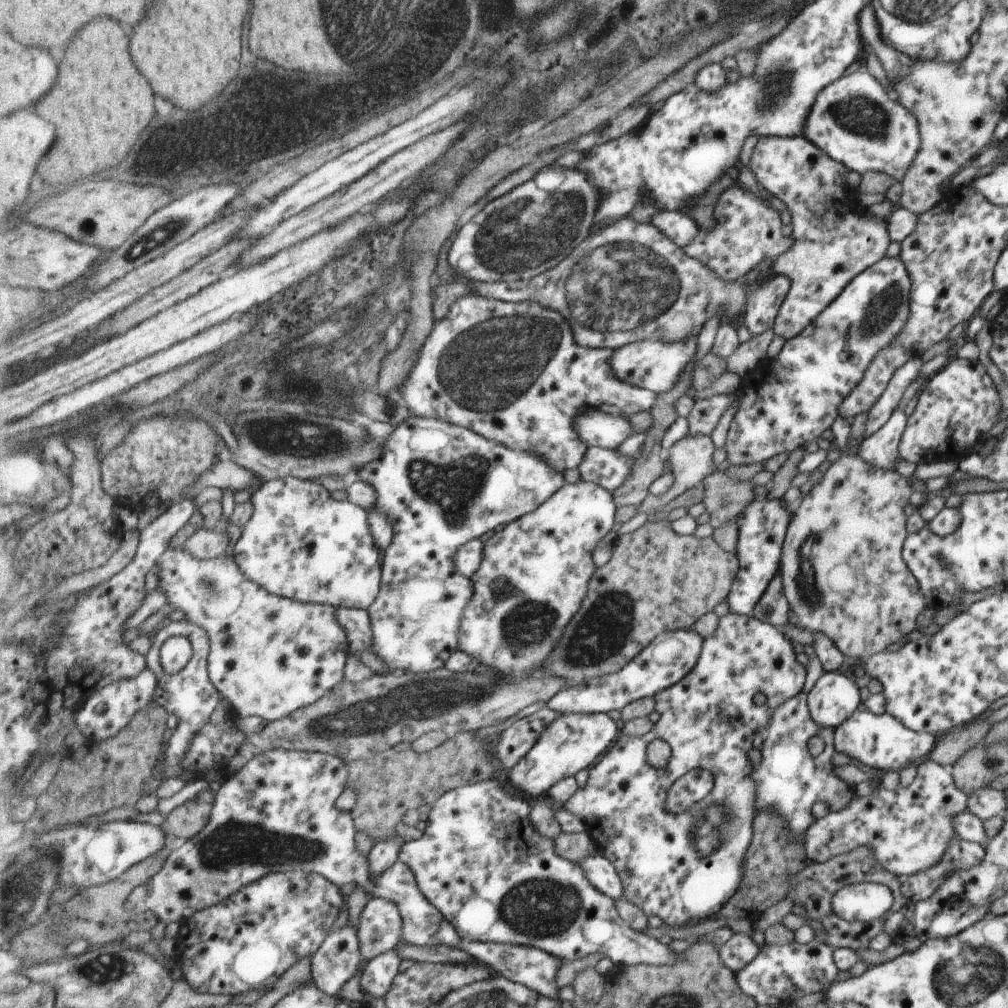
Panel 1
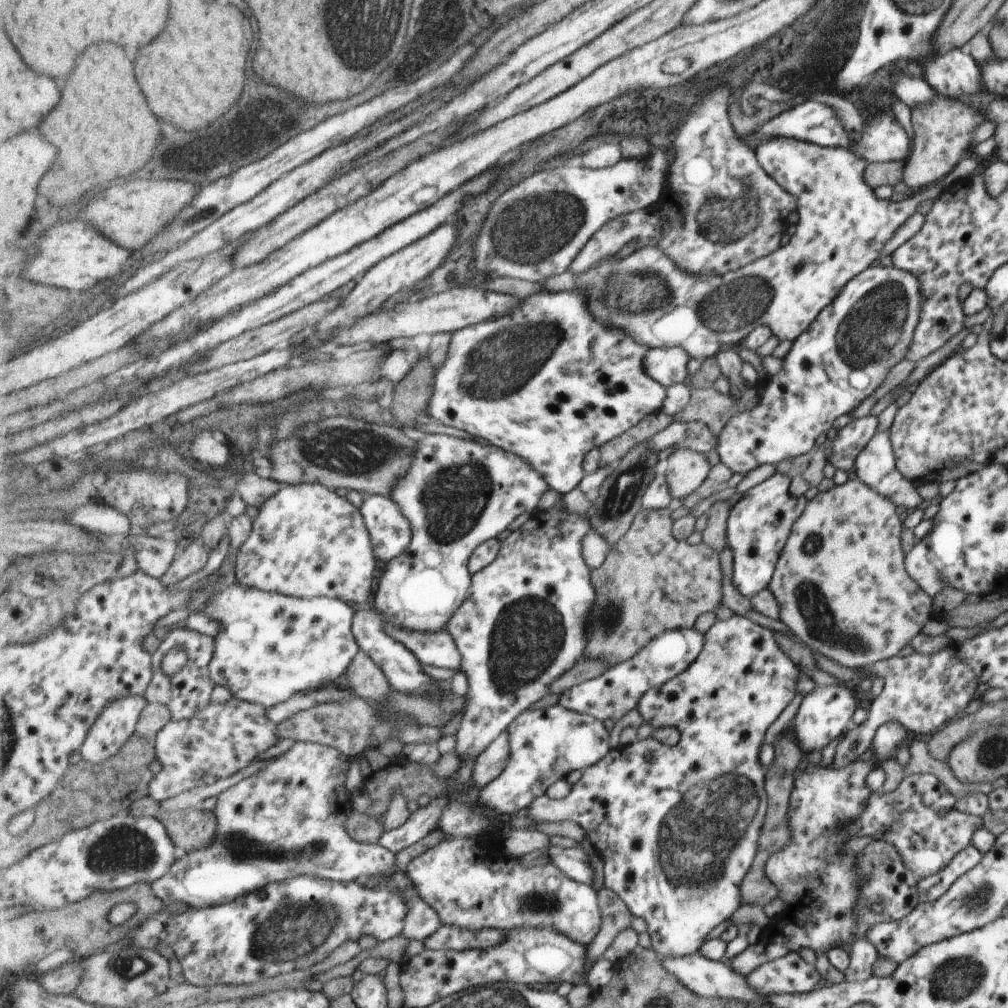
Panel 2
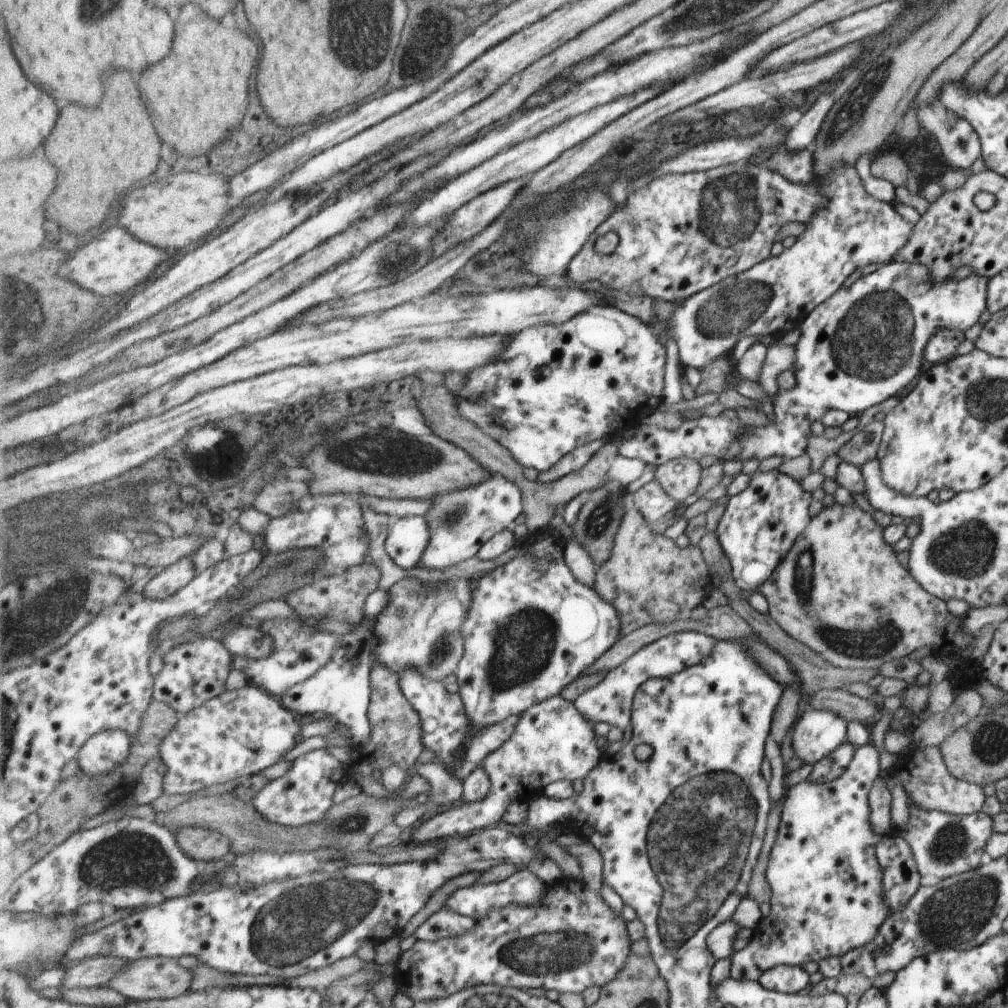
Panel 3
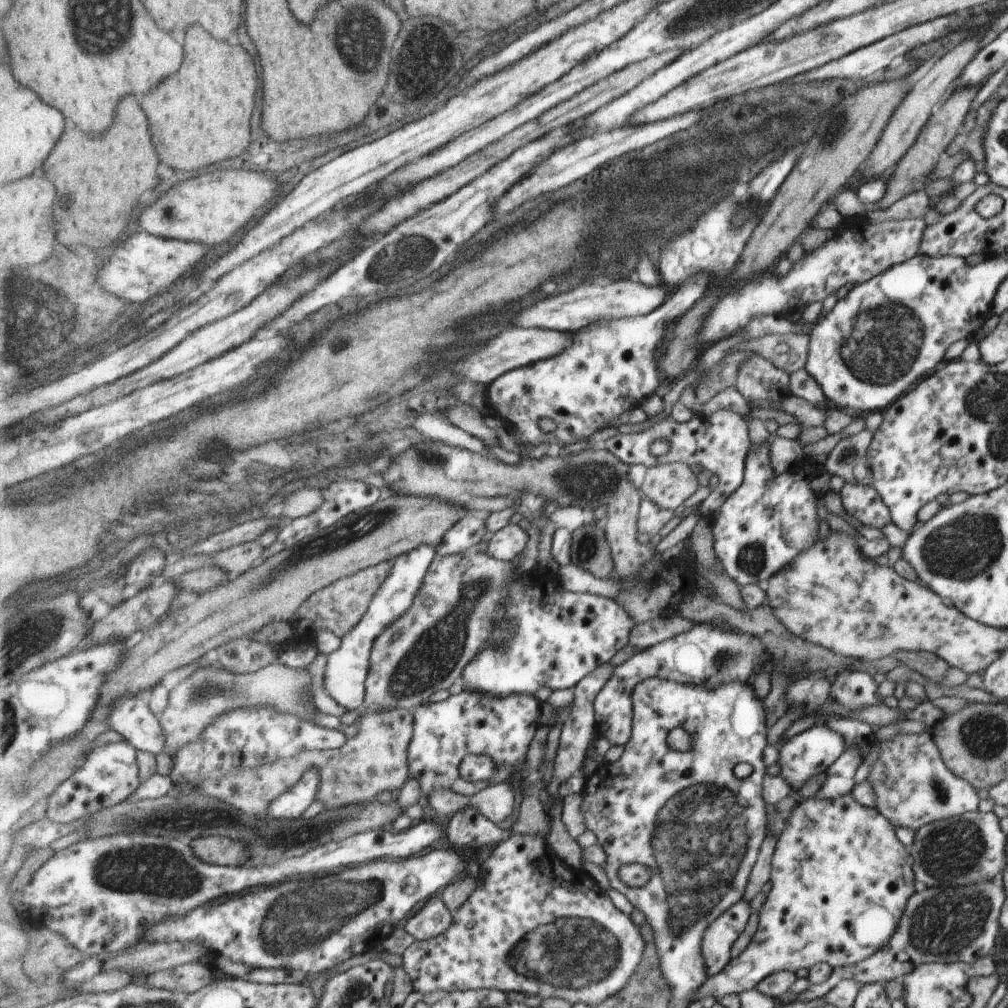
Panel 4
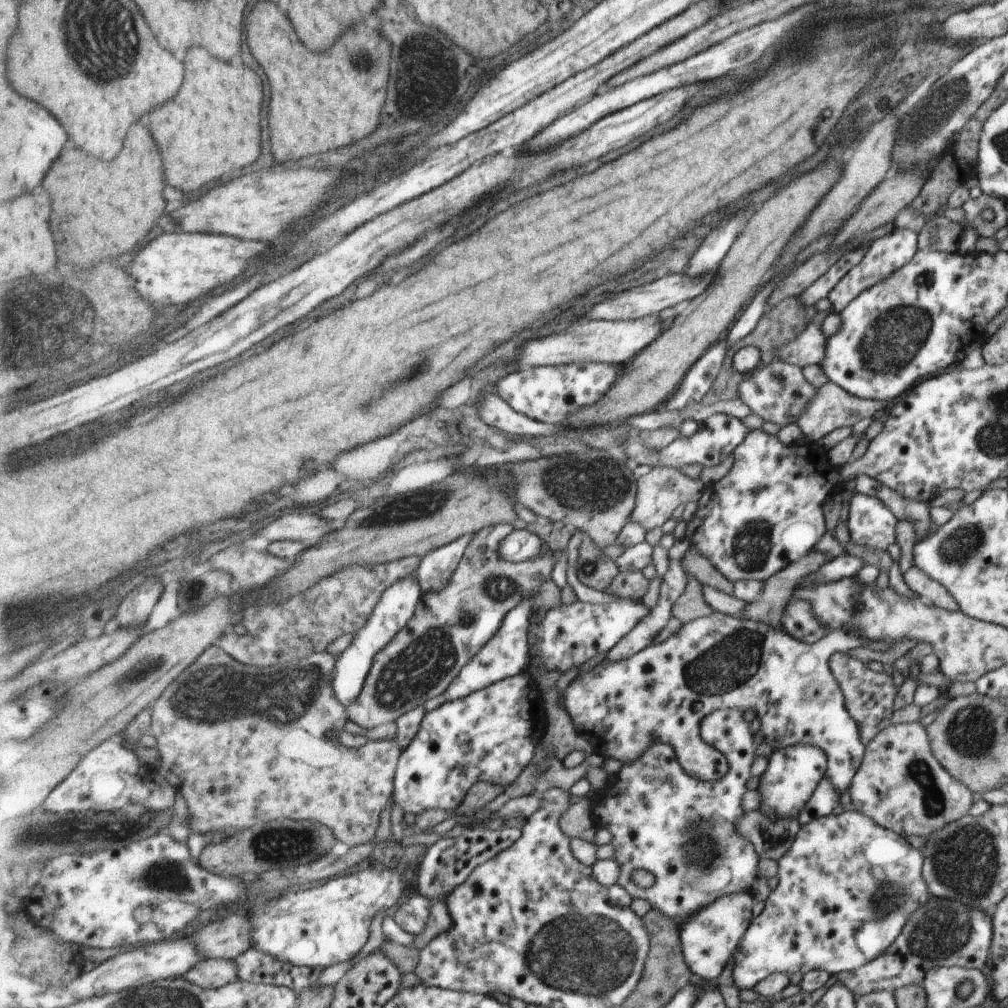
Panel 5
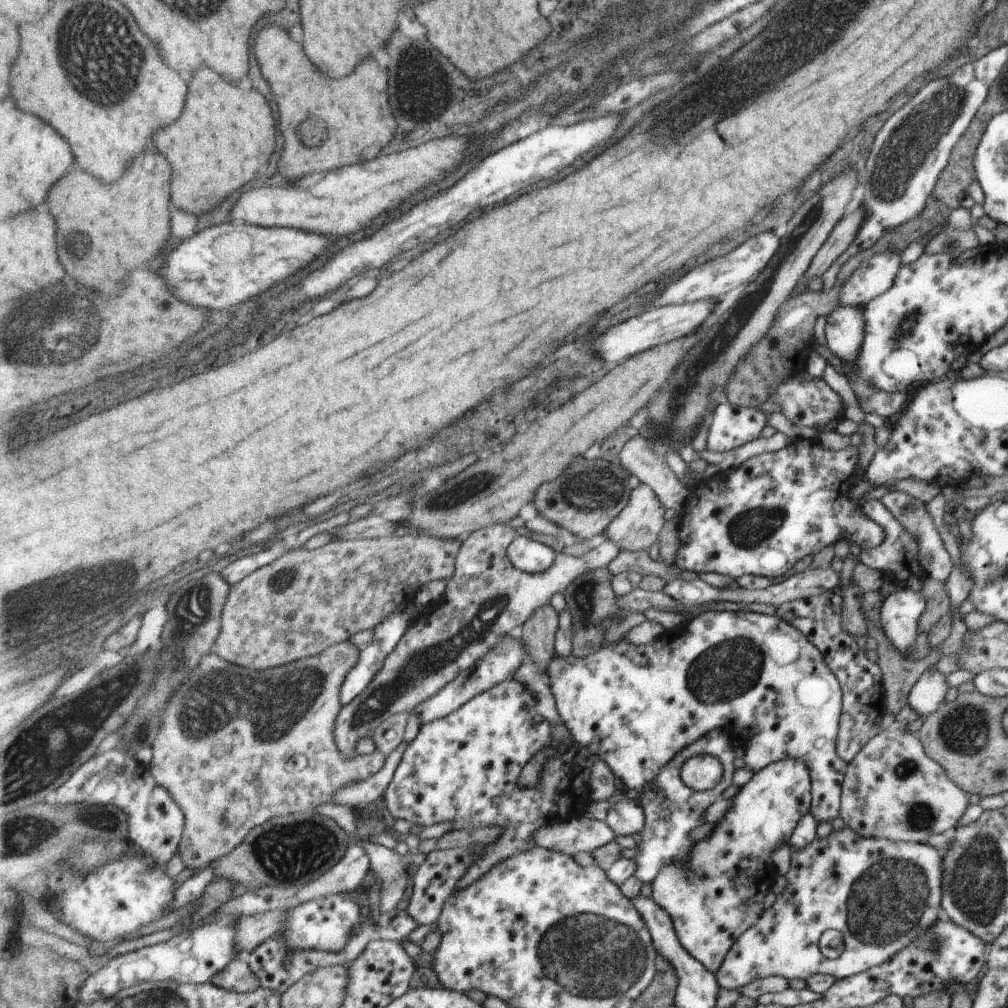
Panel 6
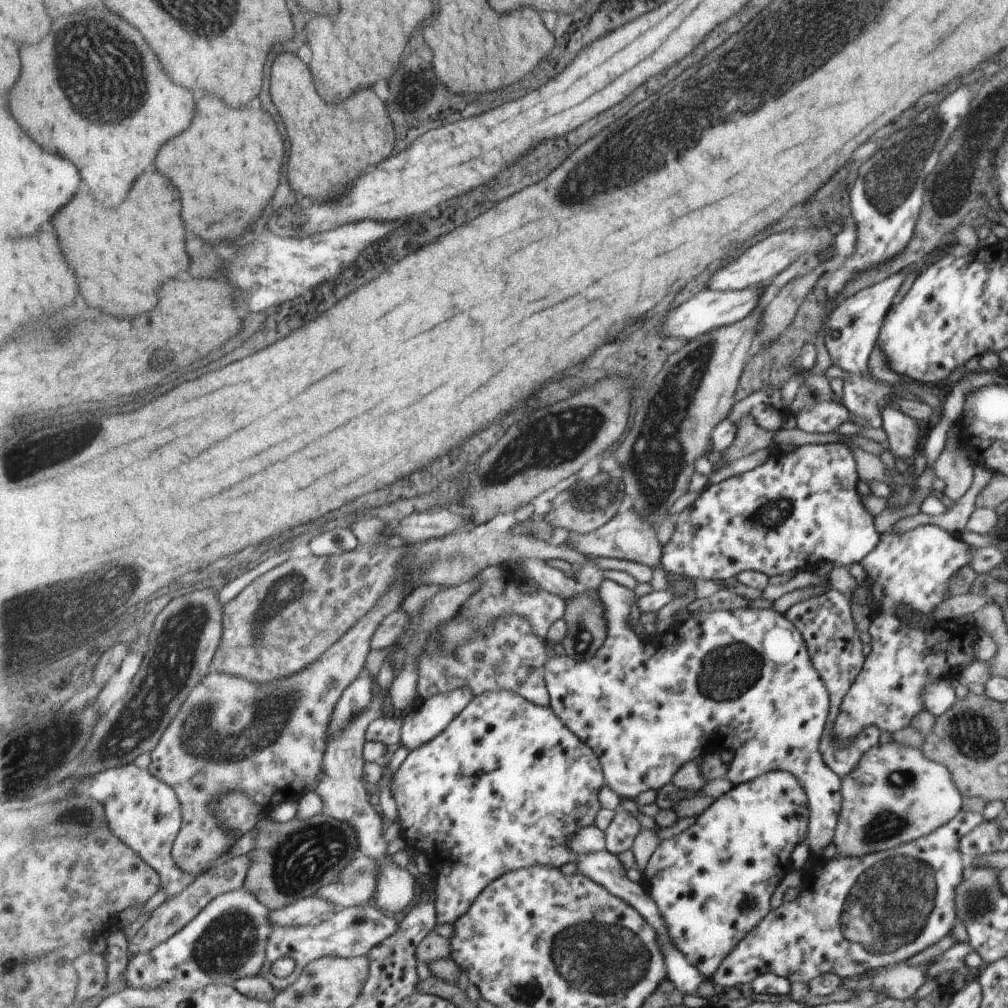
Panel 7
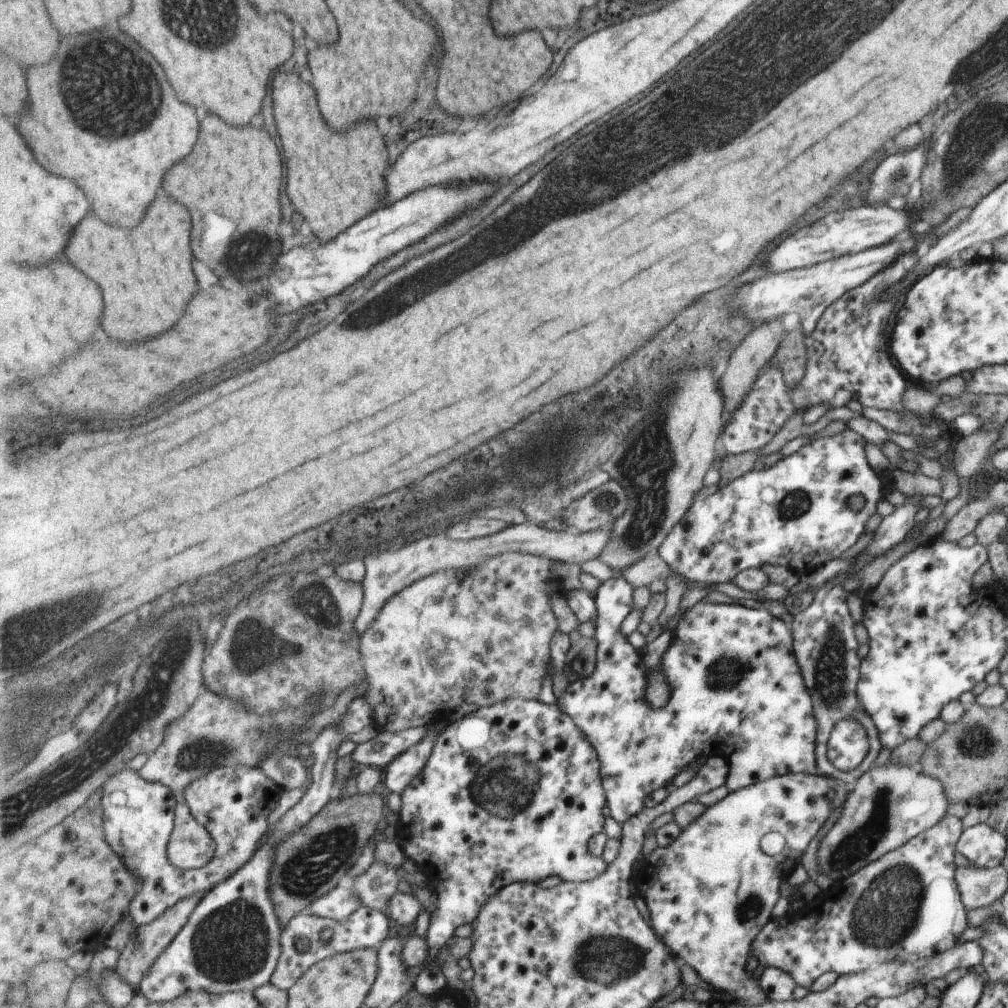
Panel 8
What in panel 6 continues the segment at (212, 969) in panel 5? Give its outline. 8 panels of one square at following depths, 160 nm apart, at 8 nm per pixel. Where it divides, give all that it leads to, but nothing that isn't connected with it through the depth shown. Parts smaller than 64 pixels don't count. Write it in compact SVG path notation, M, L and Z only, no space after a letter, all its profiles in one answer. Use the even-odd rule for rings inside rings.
M236 959L213 980L215 986L239 993L253 992L261 987L260 978L245 962Z

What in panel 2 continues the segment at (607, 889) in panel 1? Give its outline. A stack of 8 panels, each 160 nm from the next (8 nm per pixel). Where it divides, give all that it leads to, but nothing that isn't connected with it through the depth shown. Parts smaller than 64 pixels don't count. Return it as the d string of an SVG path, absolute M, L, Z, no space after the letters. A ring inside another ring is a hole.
M550 844L547 848L549 863L558 866L566 875L569 875L569 878L592 886L594 870L592 869L591 859L581 846L564 849Z

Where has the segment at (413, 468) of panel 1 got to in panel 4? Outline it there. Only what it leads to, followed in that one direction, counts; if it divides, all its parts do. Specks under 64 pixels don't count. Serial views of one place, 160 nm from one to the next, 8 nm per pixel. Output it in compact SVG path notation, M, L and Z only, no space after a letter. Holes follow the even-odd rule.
M469 511L444 536L443 542L436 546L437 556L454 555L477 546L489 537L486 527L487 513Z

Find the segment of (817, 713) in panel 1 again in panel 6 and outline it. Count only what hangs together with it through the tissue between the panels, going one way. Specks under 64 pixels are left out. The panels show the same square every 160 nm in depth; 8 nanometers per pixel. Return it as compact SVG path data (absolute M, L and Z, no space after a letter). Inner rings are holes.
M783 758L757 770L747 784L739 787L739 791L731 799L729 810L714 824L711 836L697 841L697 846L693 846L689 860L683 862L681 868L677 862L663 866L651 883L652 898L672 920L672 927L680 946L707 971L715 975L728 951L749 926L756 925L763 910L761 898L767 890L737 890L737 884L741 888L749 888L749 880L753 880L749 874L755 874L759 870L759 864L765 870L765 864L769 864L769 854L777 850L783 842L790 840L793 830L807 813L811 802L812 779L809 778L809 766L805 766L805 762Z

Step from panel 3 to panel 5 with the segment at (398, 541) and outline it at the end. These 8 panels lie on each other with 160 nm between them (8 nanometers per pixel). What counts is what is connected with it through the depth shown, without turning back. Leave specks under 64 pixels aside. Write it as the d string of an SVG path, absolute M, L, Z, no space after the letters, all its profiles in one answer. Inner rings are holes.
M417 573L403 581L397 581L385 592L375 612L357 634L351 646L339 655L336 662L336 678L333 681L333 688L336 690L337 698L340 698L345 706L353 704L359 698L375 657L400 633L400 630L403 630L404 626L407 626L415 614L421 597L422 588Z

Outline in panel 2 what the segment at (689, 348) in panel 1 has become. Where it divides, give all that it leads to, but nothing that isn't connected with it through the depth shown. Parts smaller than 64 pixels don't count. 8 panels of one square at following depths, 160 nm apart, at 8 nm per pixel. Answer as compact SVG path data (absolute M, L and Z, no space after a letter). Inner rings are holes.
M679 347L650 348L645 364L648 373L658 383L671 386L675 383L686 383L688 353Z

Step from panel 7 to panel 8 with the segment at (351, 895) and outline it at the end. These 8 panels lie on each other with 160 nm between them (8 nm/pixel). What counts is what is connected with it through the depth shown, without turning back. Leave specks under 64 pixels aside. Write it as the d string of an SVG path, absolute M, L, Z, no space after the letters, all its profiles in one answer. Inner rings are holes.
M373 863L362 875L349 883L360 896L364 906L388 912L390 900L399 893L399 878L395 868Z

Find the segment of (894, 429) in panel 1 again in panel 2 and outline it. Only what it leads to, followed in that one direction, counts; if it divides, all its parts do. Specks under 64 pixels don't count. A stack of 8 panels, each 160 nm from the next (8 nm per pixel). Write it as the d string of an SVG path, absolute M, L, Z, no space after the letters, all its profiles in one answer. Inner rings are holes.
M888 432L877 433L869 439L869 442L861 449L854 460L854 472L865 486L874 489L878 495L893 502L894 506L901 506L907 511L915 510L925 503L916 491L913 482L904 479L894 465L892 448L888 439Z

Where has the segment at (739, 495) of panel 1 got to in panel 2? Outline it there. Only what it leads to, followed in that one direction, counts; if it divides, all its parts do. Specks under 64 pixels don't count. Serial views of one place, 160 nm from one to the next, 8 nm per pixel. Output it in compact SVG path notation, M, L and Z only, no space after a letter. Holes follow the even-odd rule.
M727 500L712 504L707 512L709 518L701 532L701 543L720 553L726 547L726 520L731 507Z

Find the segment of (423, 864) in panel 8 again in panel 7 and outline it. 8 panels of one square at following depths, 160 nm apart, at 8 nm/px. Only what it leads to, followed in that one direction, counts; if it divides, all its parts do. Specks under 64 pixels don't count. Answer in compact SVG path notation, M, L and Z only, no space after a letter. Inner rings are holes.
M499 690L475 697L437 738L411 751L395 773L391 789L398 804L402 837L413 849L422 847L432 863L439 924L457 922L493 880L511 870L537 864L561 868L575 862L581 874L603 884L651 924L664 954L668 982L682 995L694 995L705 976L677 951L667 936L665 922L647 885L642 881L631 882L629 876L626 878L625 866L616 855L608 851L577 854L567 844L581 828L595 825L597 812L601 810L599 792L605 785L600 756L561 721L551 705L537 706L511 690Z

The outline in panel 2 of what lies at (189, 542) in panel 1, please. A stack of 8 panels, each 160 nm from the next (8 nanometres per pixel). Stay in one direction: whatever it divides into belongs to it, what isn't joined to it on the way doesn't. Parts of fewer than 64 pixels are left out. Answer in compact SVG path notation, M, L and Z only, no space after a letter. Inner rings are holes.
M192 544L185 548L180 551L169 570L162 576L162 582L166 587L174 587L187 577L197 574L207 566L210 554L211 549L208 549L205 544L201 546Z

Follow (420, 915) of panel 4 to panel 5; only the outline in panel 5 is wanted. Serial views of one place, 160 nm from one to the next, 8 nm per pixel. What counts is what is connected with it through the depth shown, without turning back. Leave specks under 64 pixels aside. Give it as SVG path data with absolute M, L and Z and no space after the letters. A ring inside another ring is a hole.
M414 894L394 911L393 919L402 930L417 936L424 932L424 928L428 925L433 904L430 899Z

